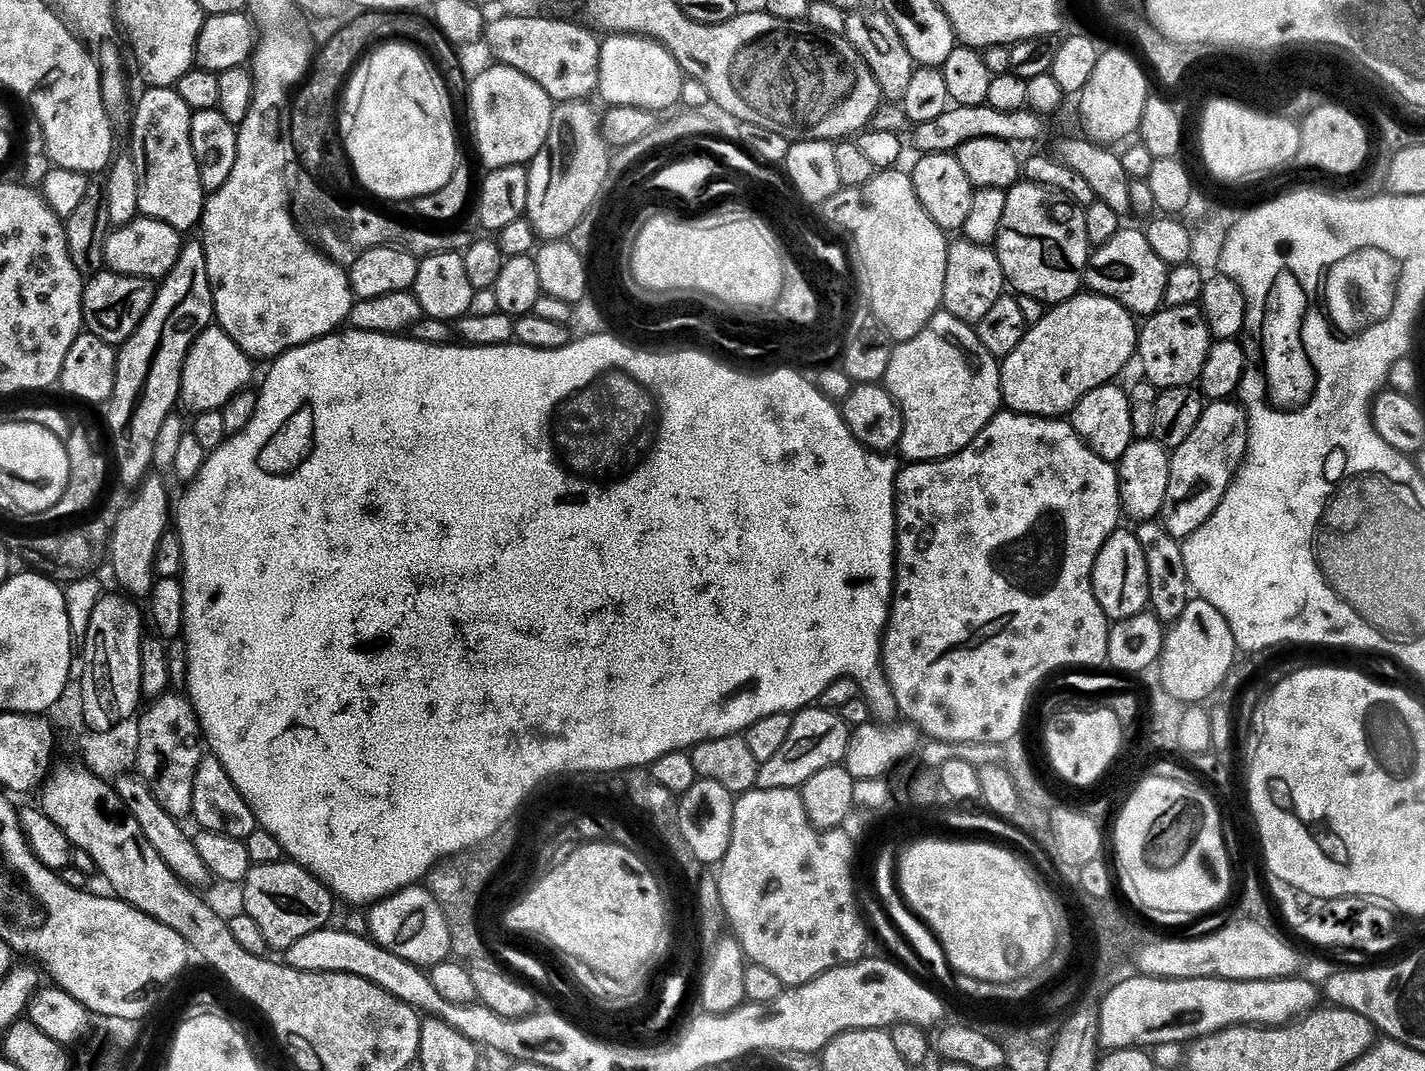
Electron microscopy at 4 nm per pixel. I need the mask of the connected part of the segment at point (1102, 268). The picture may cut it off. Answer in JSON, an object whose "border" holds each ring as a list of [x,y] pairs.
{"border":[[[1124,226],[1110,242],[1091,253],[1082,284],[1089,293],[1116,300],[1133,316],[1147,318],[1159,312],[1164,304],[1169,271],[1169,265],[1154,254],[1145,233]]]}

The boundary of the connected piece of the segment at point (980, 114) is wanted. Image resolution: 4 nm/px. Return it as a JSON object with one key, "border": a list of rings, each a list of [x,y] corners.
{"border":[[[952,106],[942,114],[942,118],[934,118],[930,122],[915,125],[911,136],[913,135],[912,140],[916,143],[917,153],[946,152],[952,154],[966,142],[978,138],[994,138],[995,140],[1009,142],[1032,140],[1039,134],[1040,124],[1042,124],[1041,117],[1031,110],[999,112],[987,106],[983,108],[978,106],[966,106],[965,108]]]}

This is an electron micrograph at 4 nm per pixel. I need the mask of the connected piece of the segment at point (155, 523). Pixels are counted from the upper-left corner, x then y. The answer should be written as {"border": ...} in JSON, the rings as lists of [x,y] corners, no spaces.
{"border":[[[145,479],[136,496],[120,512],[116,524],[110,528],[110,564],[120,583],[119,591],[132,598],[151,597],[154,583],[156,551],[170,528],[170,500],[168,490],[160,480]]]}

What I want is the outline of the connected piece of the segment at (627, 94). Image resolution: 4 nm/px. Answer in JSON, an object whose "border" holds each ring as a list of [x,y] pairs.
{"border":[[[609,35],[600,45],[600,86],[598,96],[608,106],[634,106],[664,114],[667,108],[677,107],[681,103],[683,84],[686,81],[684,72],[676,59],[659,44],[657,40],[646,40],[643,36]]]}

